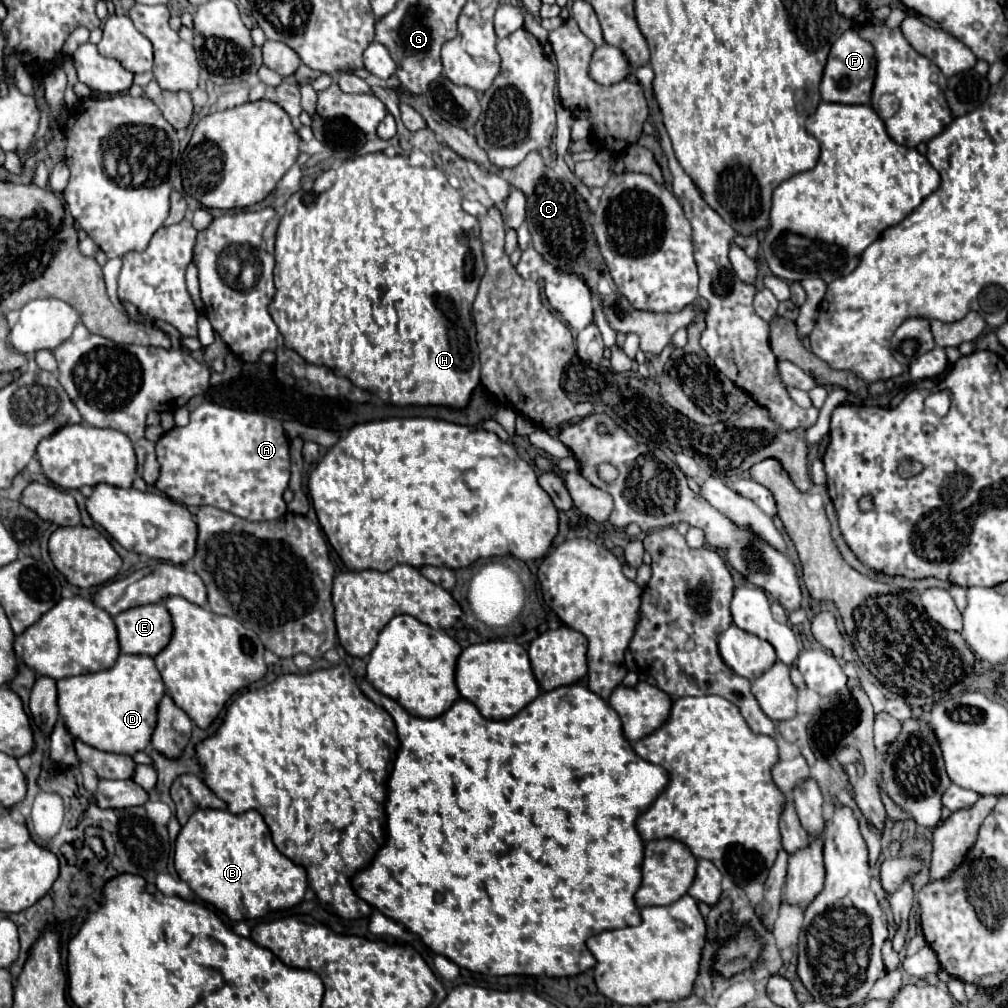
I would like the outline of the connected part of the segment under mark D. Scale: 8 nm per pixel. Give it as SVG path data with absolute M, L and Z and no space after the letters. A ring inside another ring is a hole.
M121 653L111 669L59 679L57 689L59 715L75 739L101 751L125 755L135 755L149 747L157 723L157 705L165 695L153 657Z

